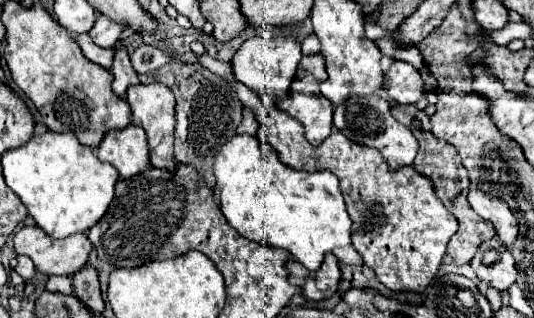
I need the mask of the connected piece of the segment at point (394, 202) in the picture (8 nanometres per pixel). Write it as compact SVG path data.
M193 52L179 54L179 60L203 64L215 76L229 80L229 84L235 86L235 94L241 104L251 108L261 122L263 132L259 132L259 136L265 138L261 140L261 146L265 150L277 152L279 160L285 166L307 172L331 170L339 178L347 212L353 220L353 248L361 254L363 264L375 272L381 284L385 284L391 292L417 294L421 294L429 286L441 266L451 236L457 232L457 218L435 196L429 178L423 178L419 172L413 170L413 166L391 172L377 150L353 144L337 130L333 130L333 134L315 148L305 140L301 124L295 118L289 118L275 106L267 106L253 90L237 82L227 62L213 60L209 54L195 58Z

